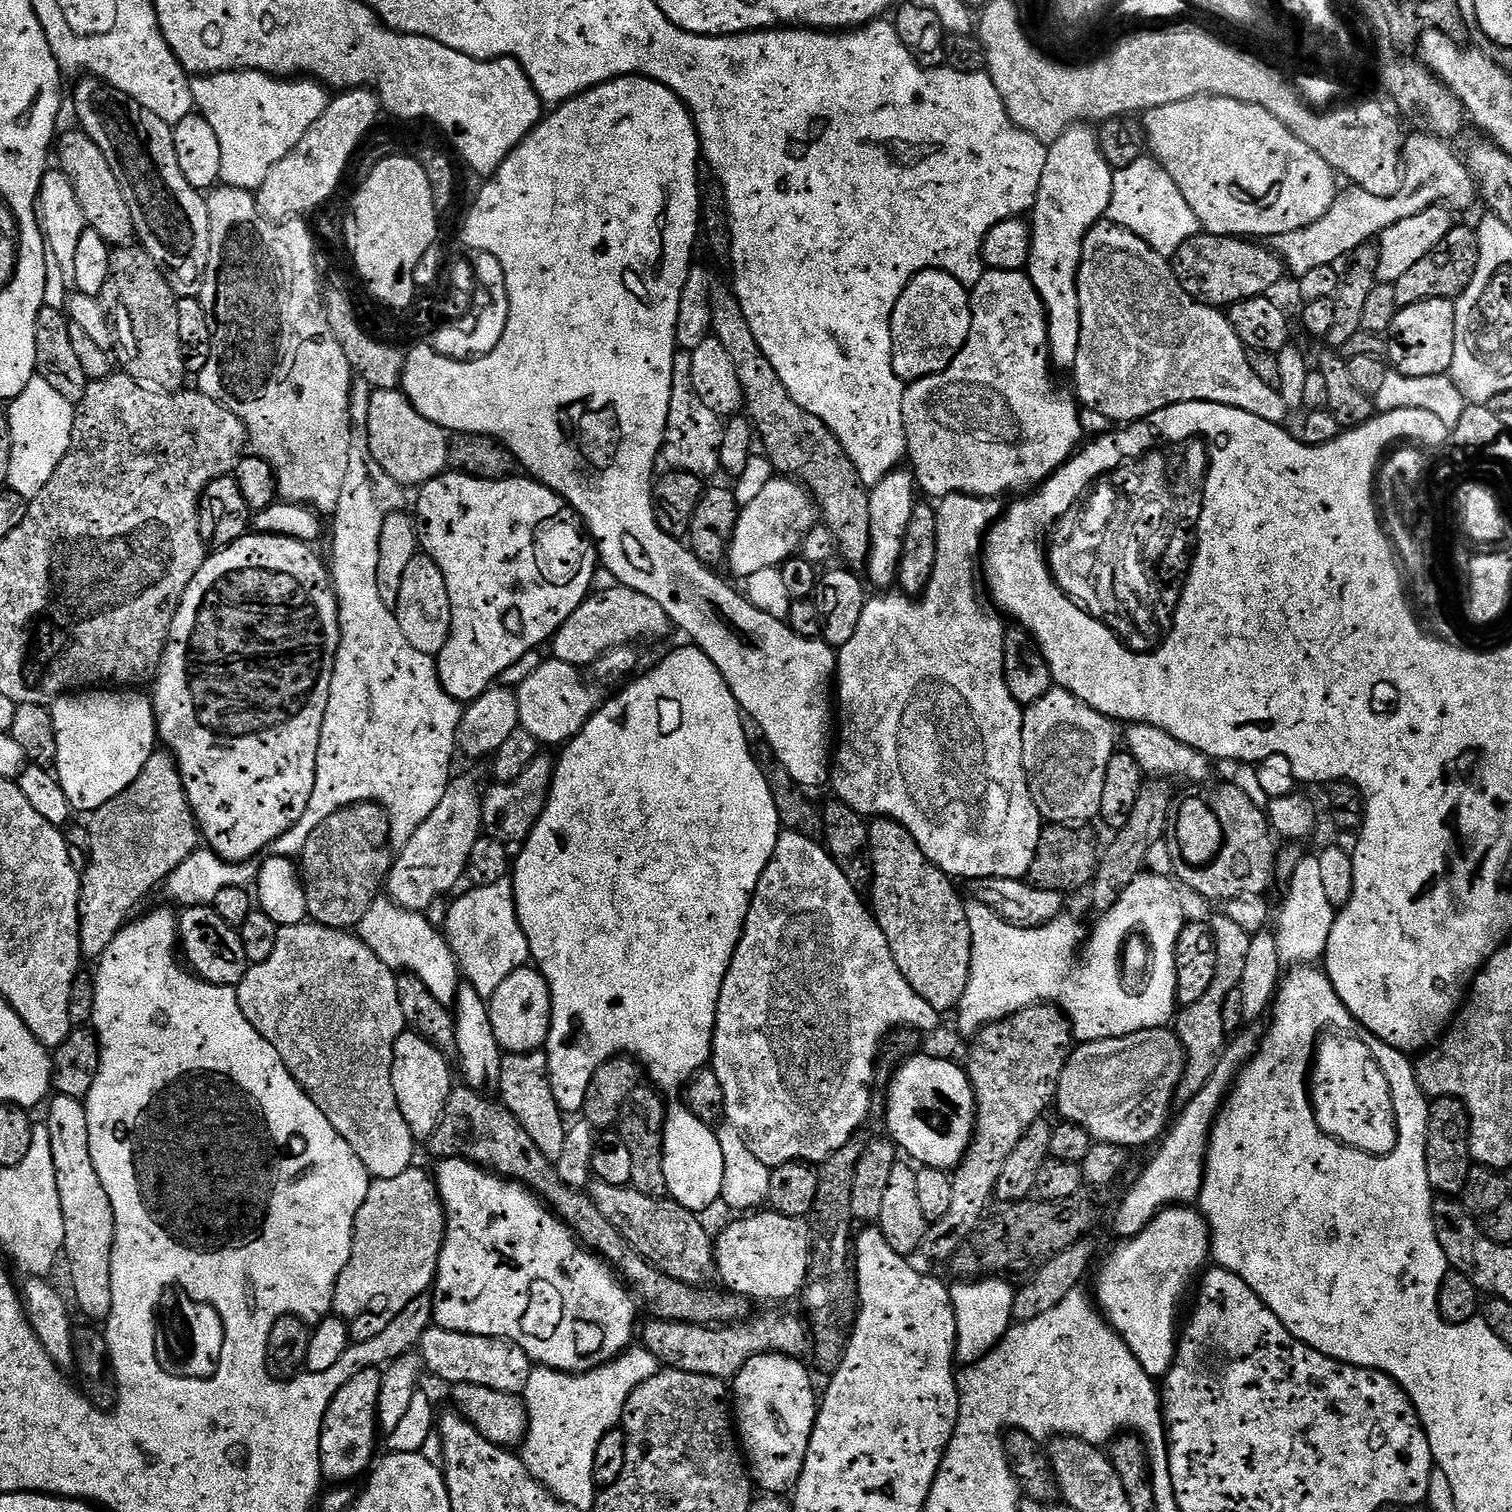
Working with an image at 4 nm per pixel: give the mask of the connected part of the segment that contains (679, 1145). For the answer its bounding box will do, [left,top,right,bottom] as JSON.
[664,1103,724,1214]

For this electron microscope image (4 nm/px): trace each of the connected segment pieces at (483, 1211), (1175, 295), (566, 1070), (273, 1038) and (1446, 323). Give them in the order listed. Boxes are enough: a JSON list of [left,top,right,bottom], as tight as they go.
[[431,1156,638,1372],[1070,218,1290,426],[510,646,782,1114],[236,922,418,1180],[1386,298,1458,378]]

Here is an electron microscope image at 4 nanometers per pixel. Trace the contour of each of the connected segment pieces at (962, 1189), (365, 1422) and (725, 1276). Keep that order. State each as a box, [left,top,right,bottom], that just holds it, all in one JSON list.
[[919,1002,1074,1261],[320,1368,382,1482],[714,1210,812,1301]]

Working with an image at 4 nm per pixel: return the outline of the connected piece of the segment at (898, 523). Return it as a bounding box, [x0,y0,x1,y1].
[866,466,918,590]

